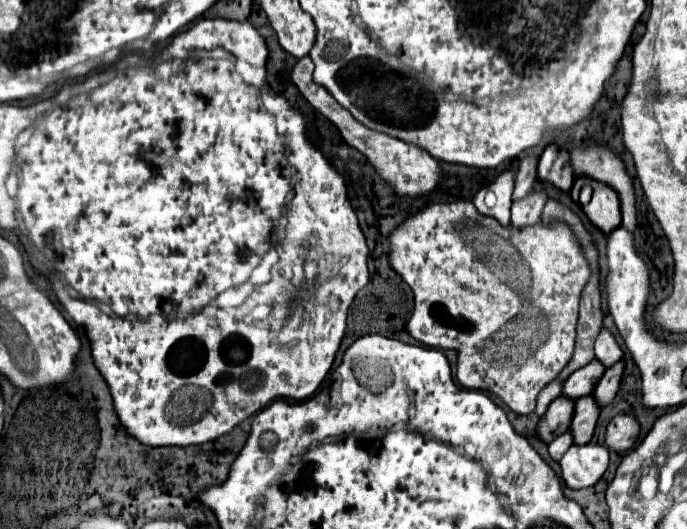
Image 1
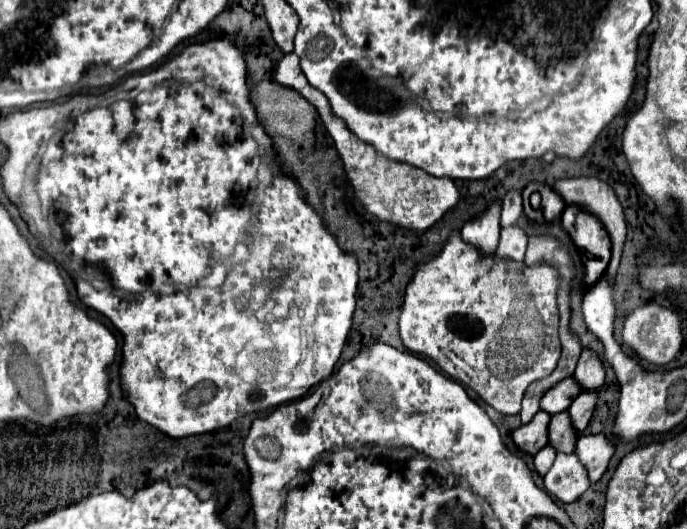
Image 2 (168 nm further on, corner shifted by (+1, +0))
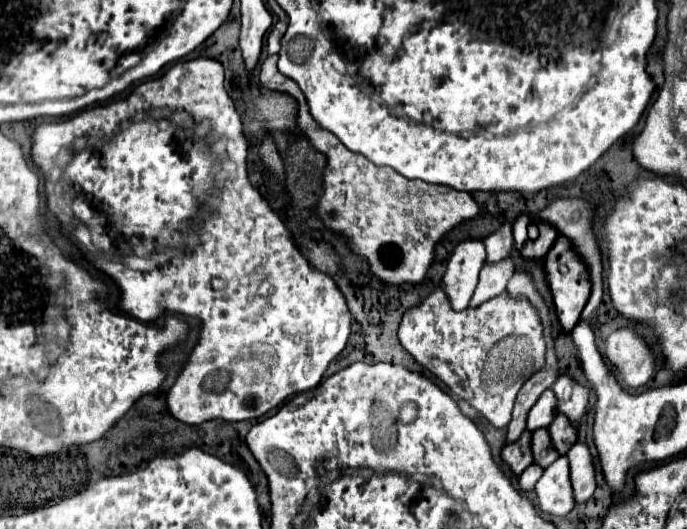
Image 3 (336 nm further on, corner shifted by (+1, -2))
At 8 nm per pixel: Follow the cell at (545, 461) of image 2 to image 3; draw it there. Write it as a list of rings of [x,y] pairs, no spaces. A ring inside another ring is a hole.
[[[538,464],[528,466],[528,468],[522,472],[522,476],[520,476],[520,488],[522,488],[522,490],[532,490],[542,474],[544,474],[544,468],[540,468]]]

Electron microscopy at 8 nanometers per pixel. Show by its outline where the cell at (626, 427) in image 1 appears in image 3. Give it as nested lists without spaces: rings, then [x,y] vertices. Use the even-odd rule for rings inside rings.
[[[576,442],[568,450],[566,456],[570,460],[570,478],[572,478],[576,502],[584,502],[596,490],[596,470],[594,470],[594,460],[592,460],[590,448],[582,442]]]

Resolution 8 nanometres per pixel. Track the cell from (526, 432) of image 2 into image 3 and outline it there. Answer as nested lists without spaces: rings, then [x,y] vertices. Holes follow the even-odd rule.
[[[526,430],[516,442],[506,444],[502,450],[502,458],[514,474],[522,474],[524,468],[532,464],[532,432]]]

